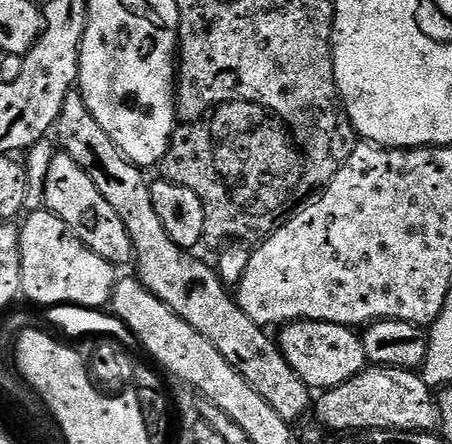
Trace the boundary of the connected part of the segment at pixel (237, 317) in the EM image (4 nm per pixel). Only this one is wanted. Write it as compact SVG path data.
M78 92L67 94L62 112L59 114L59 121L56 123L55 136L58 136L63 144L62 153L68 154L90 176L93 184L97 184L97 188L105 196L105 200L113 204L113 210L117 212L117 216L121 216L121 224L125 224L135 249L133 266L139 269L137 271L139 283L149 292L153 292L153 296L157 296L170 310L177 312L197 332L201 332L201 336L205 336L205 340L209 340L209 344L213 344L213 348L217 348L217 352L221 352L221 356L225 356L225 360L229 360L229 364L233 364L233 368L237 368L237 372L241 372L245 380L249 380L249 384L258 392L261 400L265 400L265 404L269 404L269 408L273 408L273 412L277 412L281 420L292 424L298 423L298 418L306 410L308 413L312 409L312 391L308 390L307 385L300 380L297 372L289 368L283 353L279 351L276 339L272 335L270 338L267 335L270 333L264 327L249 320L249 316L245 316L236 295L219 278L216 267L206 266L201 259L194 258L196 256L194 253L182 250L177 244L173 244L169 232L165 232L165 224L161 224L161 216L157 216L157 208L153 208L151 182L143 175L146 173L140 167L134 166L119 151L117 144L113 144L112 138L89 112L82 94Z

